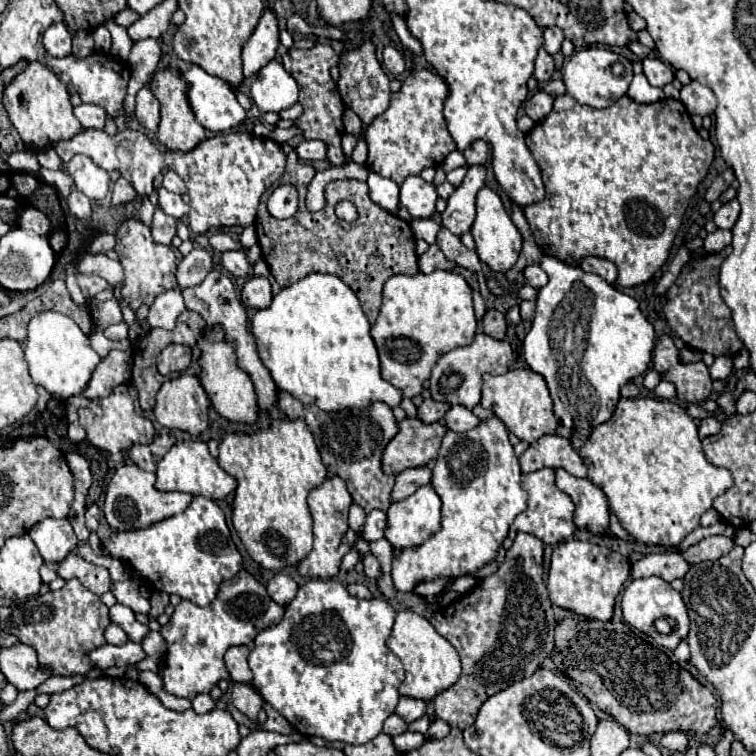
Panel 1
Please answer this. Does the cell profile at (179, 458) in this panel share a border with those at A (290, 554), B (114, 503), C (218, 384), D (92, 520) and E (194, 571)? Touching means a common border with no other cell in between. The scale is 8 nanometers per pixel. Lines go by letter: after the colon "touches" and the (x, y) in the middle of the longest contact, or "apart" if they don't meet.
A: touches (228, 474)
B: touches (169, 491)
C: apart
D: apart
E: touches (205, 496)

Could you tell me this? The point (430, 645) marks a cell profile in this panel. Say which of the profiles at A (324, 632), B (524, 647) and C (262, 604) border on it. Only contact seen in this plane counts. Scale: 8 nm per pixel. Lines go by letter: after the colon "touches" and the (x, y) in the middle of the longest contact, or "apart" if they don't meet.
A: touches (396, 655)
B: touches (457, 653)
C: apart

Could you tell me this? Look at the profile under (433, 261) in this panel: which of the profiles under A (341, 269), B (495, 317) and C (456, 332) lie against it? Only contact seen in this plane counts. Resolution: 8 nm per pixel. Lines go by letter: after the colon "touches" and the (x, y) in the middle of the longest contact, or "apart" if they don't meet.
A: touches (417, 264)
B: apart
C: touches (436, 270)

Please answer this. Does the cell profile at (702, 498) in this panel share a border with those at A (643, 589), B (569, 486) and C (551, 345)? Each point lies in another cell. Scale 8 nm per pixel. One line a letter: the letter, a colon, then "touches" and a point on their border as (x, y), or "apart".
A: apart
B: touches (602, 490)
C: touches (608, 419)

